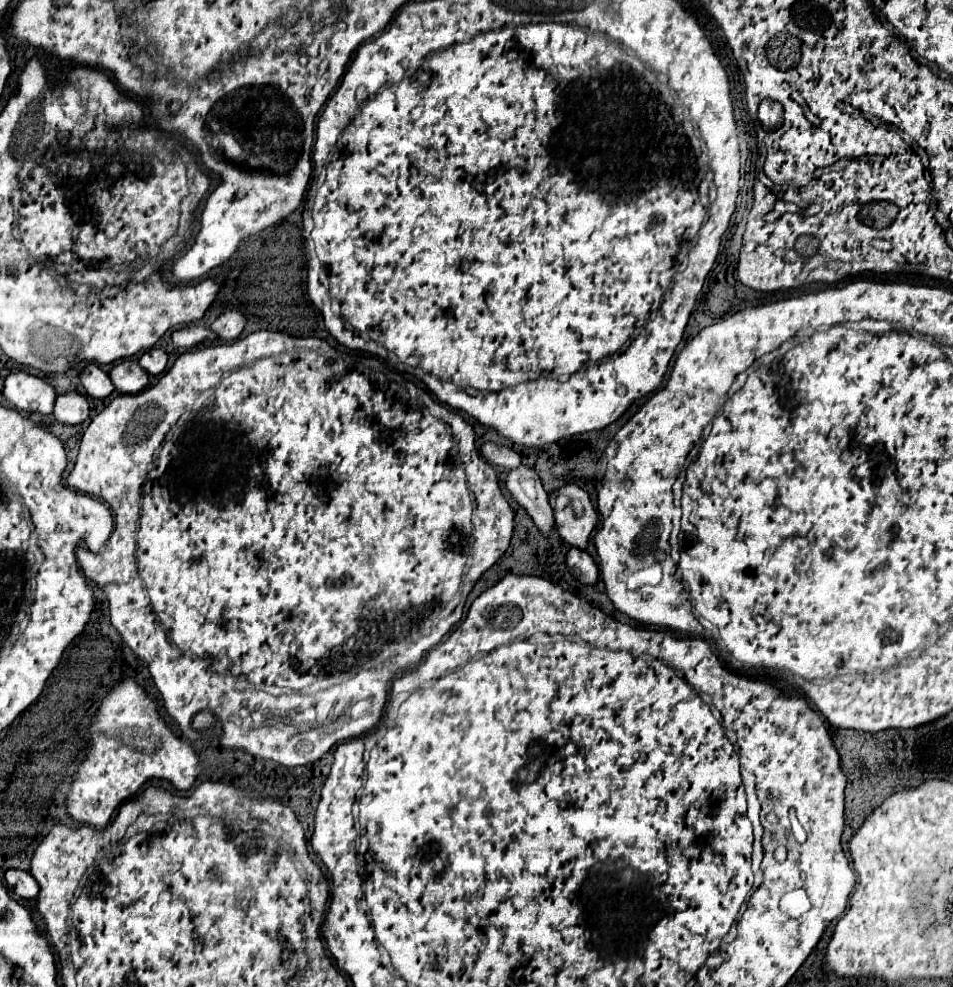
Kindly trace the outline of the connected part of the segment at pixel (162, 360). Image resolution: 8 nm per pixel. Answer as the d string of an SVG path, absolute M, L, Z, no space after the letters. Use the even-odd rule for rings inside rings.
M151 348L151 350L147 350L147 352L141 354L139 366L141 366L147 374L151 374L151 376L159 376L159 374L165 370L165 366L167 366L167 354L165 354L163 350Z

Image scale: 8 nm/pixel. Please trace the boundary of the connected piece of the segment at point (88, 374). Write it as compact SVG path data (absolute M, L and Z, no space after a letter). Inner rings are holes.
M97 364L85 366L83 372L79 374L79 380L81 380L85 392L93 398L107 398L113 392L113 384L111 384L109 376Z

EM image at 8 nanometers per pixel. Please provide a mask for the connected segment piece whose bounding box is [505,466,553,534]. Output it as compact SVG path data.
M529 466L513 468L507 474L505 486L511 496L529 512L537 528L543 534L549 534L549 530L553 528L553 510L549 506L547 492L543 490L537 472Z

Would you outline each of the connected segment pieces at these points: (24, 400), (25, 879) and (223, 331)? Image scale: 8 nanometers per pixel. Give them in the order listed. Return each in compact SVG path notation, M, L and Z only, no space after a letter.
M27 372L9 374L3 382L3 394L17 410L41 414L53 412L53 400L57 396L53 386Z
M9 868L5 872L5 882L9 886L9 890L13 890L19 898L25 898L25 900L33 900L39 892L39 884L35 882L35 878L25 872L25 870L15 870L15 868Z
M229 310L211 324L211 330L223 340L233 340L243 332L243 326L245 326L245 318L237 310Z

